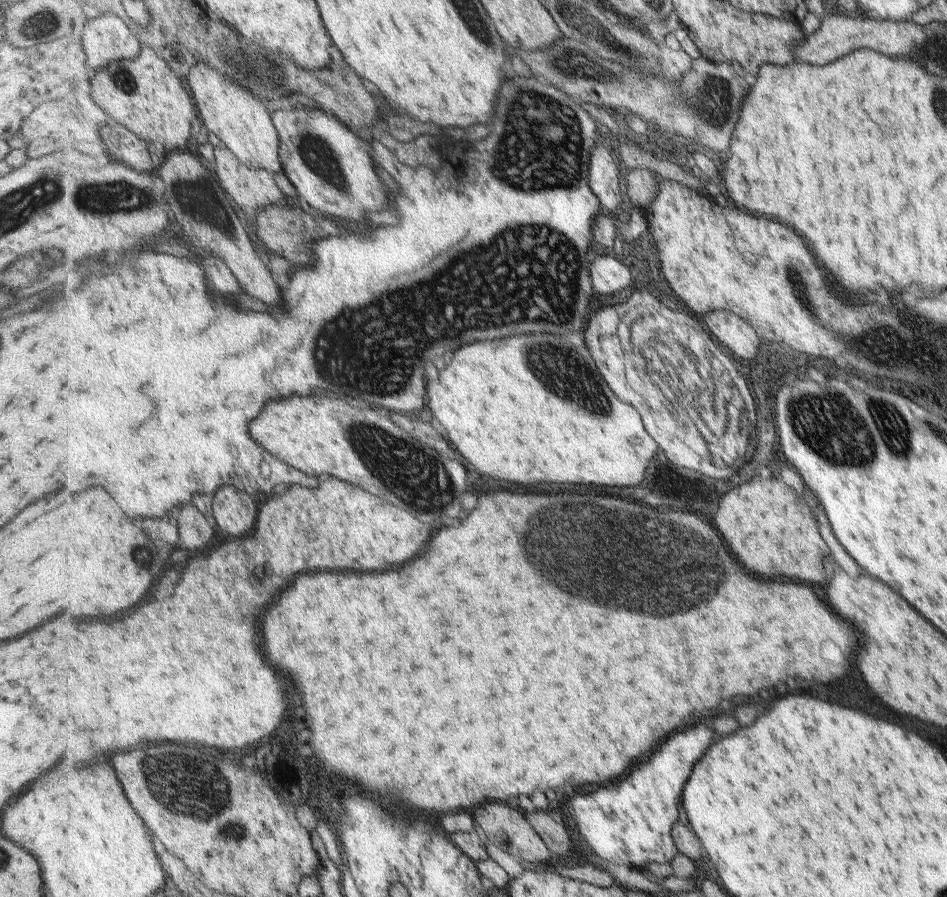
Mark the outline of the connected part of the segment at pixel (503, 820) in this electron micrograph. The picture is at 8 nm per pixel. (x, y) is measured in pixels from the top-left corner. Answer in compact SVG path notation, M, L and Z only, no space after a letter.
M487 804L473 812L480 832L499 847L513 853L518 859L530 862L547 862L551 860L551 851L540 833L528 821L527 814L507 804Z

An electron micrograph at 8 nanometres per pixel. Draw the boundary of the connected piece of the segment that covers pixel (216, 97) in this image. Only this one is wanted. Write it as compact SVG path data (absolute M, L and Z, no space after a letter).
M199 61L188 76L192 95L199 105L201 123L215 136L217 142L229 147L249 167L267 169L273 174L284 172L280 156L280 134L273 120L273 114L254 95L235 82L225 81L215 68Z

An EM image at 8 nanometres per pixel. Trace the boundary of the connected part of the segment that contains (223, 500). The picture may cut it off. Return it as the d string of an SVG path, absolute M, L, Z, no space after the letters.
M224 486L215 494L213 522L229 537L247 534L257 522L257 502L243 489Z

